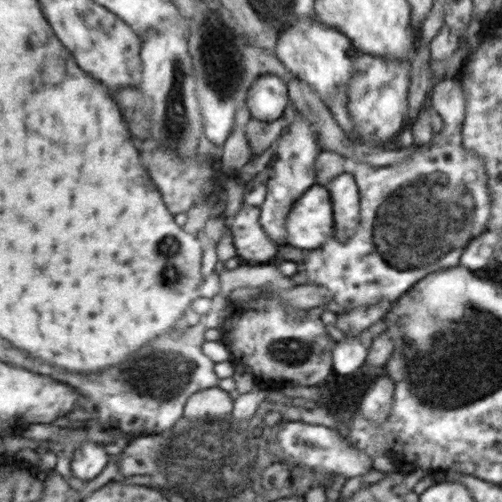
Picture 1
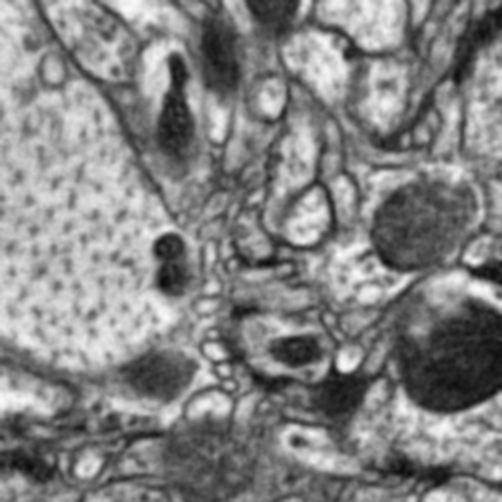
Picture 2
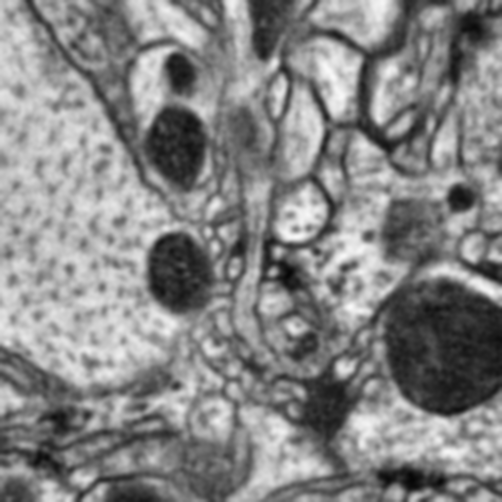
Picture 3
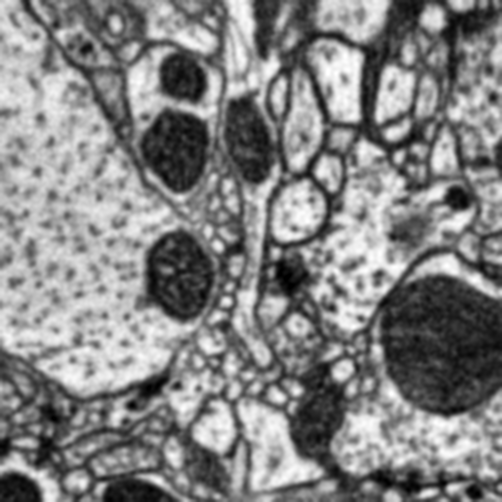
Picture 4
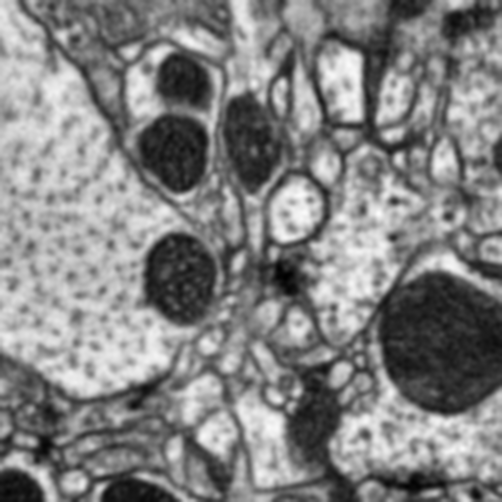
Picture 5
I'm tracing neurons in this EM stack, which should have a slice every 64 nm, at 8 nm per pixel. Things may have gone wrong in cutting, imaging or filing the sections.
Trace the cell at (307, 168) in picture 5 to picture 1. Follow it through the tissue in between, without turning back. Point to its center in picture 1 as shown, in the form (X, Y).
(345, 191)

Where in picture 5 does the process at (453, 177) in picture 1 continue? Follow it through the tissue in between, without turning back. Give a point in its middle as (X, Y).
(373, 228)

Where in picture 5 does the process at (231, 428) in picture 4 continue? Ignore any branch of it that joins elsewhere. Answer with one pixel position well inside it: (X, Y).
(220, 437)

